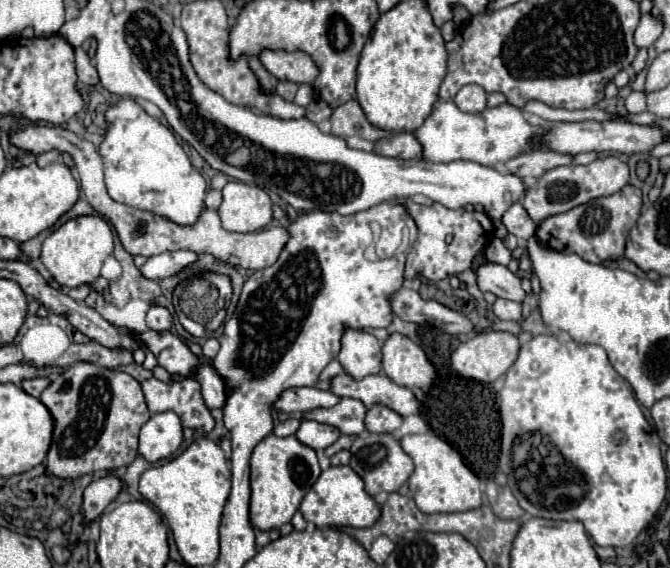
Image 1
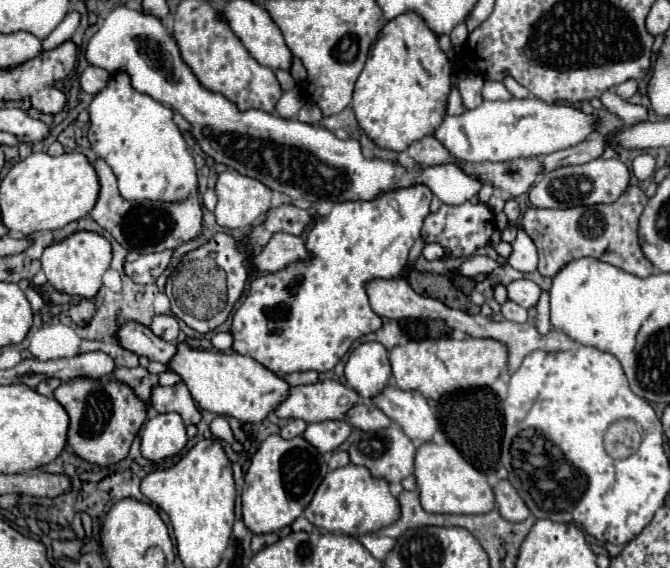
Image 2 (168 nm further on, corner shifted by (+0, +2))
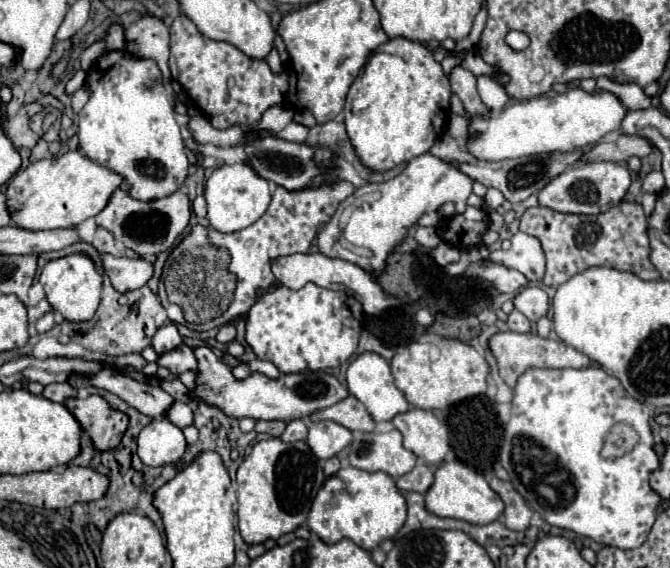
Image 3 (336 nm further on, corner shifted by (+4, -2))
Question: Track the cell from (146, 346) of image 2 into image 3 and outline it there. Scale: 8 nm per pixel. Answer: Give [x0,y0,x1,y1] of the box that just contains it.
[156,344,198,376]

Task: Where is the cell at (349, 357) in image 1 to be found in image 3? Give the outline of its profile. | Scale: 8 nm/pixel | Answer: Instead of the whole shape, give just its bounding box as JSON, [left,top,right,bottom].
[346,352,410,422]

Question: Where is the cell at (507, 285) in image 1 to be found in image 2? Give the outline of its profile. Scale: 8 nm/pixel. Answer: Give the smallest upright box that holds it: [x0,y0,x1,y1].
[508,278,542,310]

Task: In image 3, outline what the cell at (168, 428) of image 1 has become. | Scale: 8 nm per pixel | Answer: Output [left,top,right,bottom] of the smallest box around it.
[138,420,186,466]

